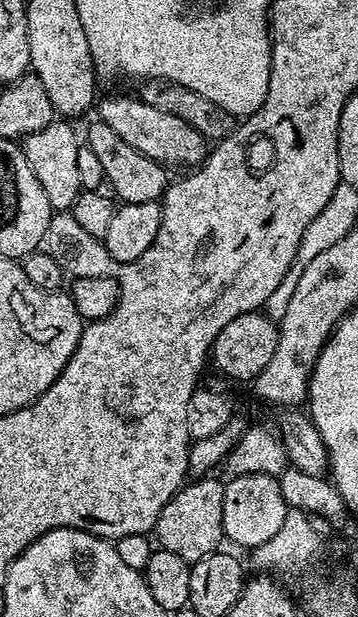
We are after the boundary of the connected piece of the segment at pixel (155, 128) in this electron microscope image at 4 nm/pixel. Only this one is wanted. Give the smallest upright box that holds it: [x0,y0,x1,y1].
[99,95,211,170]

